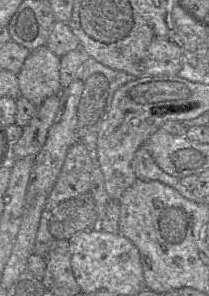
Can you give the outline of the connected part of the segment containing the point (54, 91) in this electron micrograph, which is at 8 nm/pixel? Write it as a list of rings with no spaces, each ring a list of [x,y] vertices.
[[[47,45],[31,51],[17,79],[21,96],[37,107],[49,97],[60,96],[64,89],[60,82],[60,57]]]

